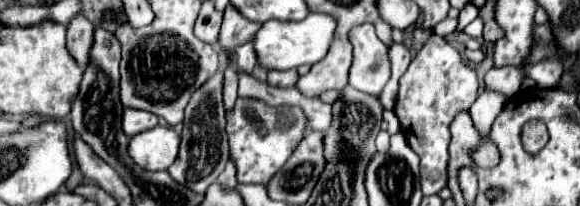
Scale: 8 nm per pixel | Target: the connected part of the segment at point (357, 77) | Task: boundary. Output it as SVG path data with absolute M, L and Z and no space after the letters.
M359 25L349 33L355 61L349 73L349 85L369 93L381 95L391 77L391 61L387 47L377 39L373 25Z

